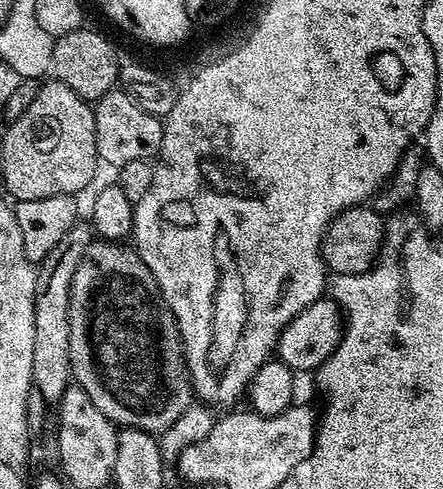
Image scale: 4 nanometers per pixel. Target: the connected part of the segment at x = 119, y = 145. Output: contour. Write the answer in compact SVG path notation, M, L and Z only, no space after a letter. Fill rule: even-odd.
M114 87L110 93L105 93L93 105L95 115L95 147L97 156L114 167L120 167L132 161L149 161L156 158L161 152L161 140L163 139L163 121L160 116L149 114L143 107L136 104L133 98L121 87Z

